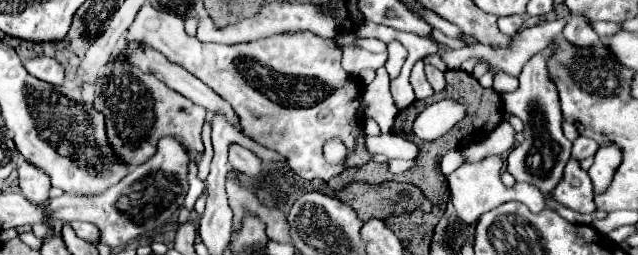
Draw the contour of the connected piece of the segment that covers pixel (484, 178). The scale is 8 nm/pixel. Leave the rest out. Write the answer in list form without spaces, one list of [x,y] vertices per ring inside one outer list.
[[[489,156],[489,158],[485,158],[481,162],[475,162],[475,164],[463,164],[447,176],[451,202],[453,202],[453,206],[457,210],[457,216],[461,220],[475,222],[475,220],[479,220],[481,214],[485,214],[485,212],[489,212],[489,210],[493,210],[499,204],[509,202],[509,200],[517,200],[517,202],[527,204],[531,208],[531,212],[541,212],[543,208],[547,208],[539,188],[535,188],[533,184],[527,184],[527,182],[515,184],[513,188],[505,188],[501,178],[499,178],[499,170],[501,170],[501,156]]]

